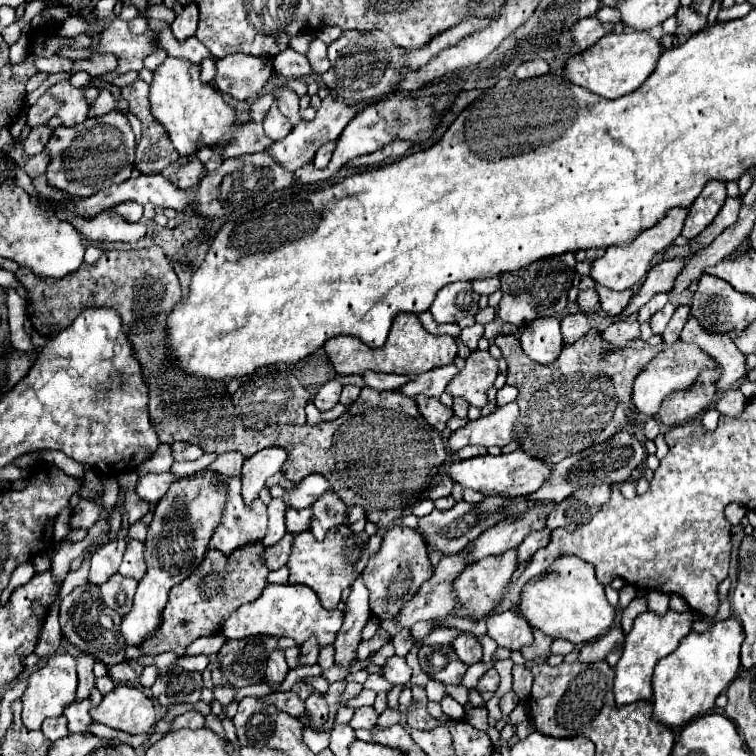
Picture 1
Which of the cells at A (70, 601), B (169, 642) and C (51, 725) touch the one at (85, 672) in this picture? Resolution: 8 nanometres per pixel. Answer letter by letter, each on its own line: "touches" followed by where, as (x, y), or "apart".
A: touches (90, 654)
B: apart
C: apart

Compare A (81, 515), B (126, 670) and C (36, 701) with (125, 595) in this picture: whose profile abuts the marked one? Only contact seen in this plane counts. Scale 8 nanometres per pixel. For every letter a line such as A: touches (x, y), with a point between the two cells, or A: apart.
A: apart
B: apart
C: apart

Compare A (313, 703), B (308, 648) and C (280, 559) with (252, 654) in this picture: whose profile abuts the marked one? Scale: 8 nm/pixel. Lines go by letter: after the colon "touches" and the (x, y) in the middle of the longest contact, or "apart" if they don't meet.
A: apart
B: apart
C: apart

